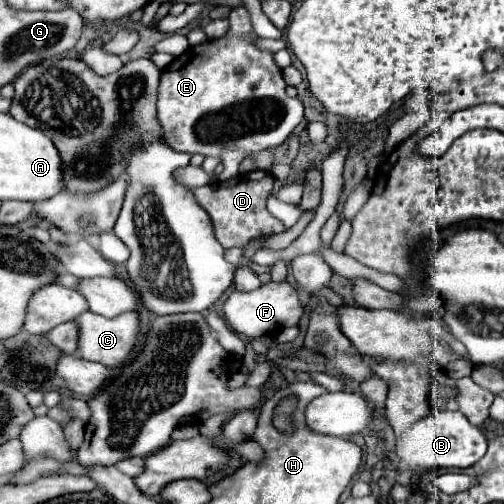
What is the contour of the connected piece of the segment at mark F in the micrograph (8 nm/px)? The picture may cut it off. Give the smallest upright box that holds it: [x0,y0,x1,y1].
[221,281,303,339]

